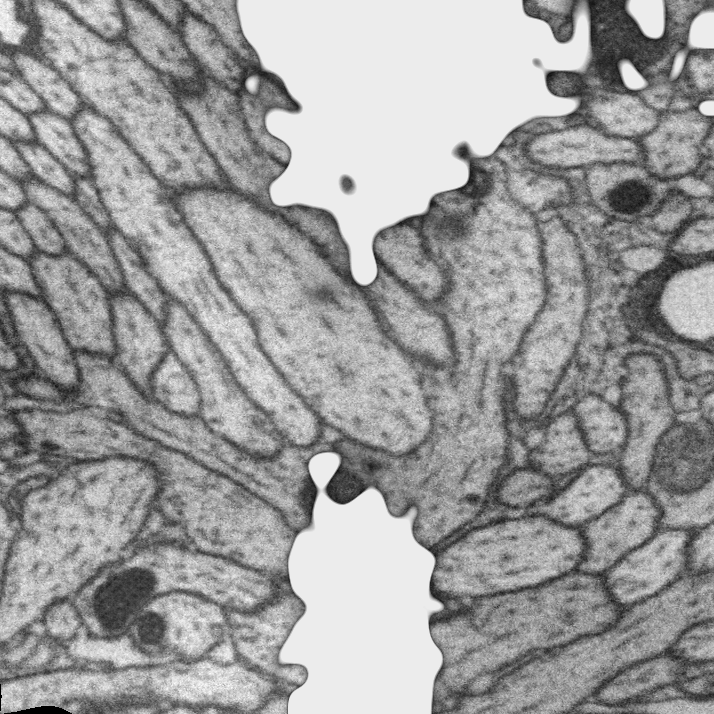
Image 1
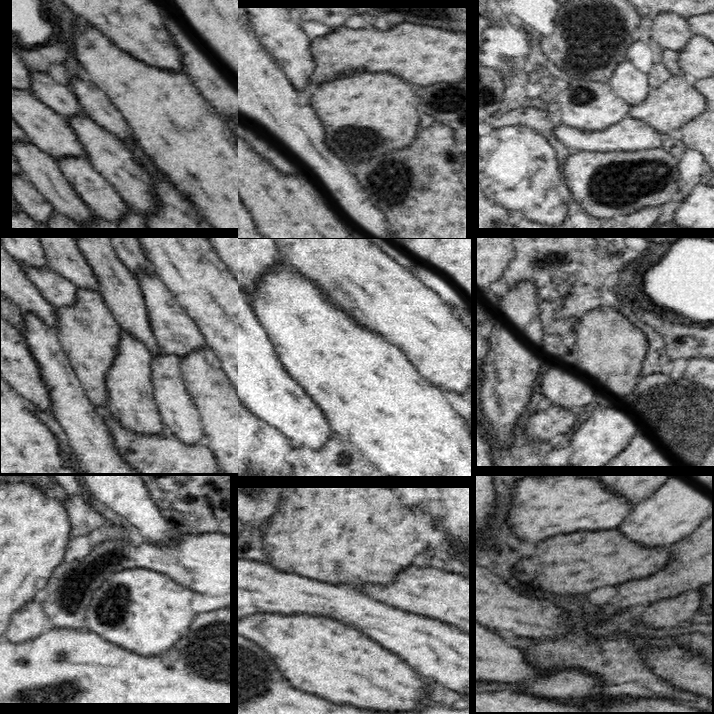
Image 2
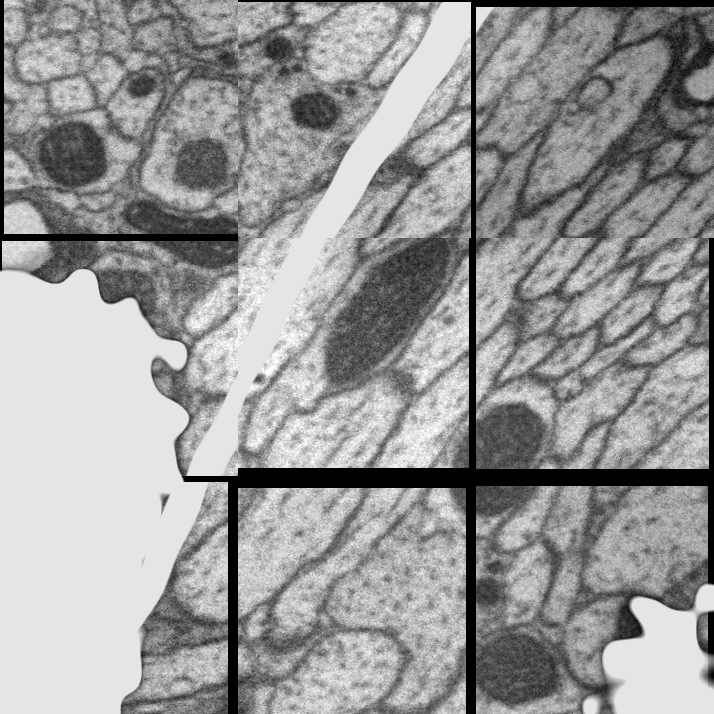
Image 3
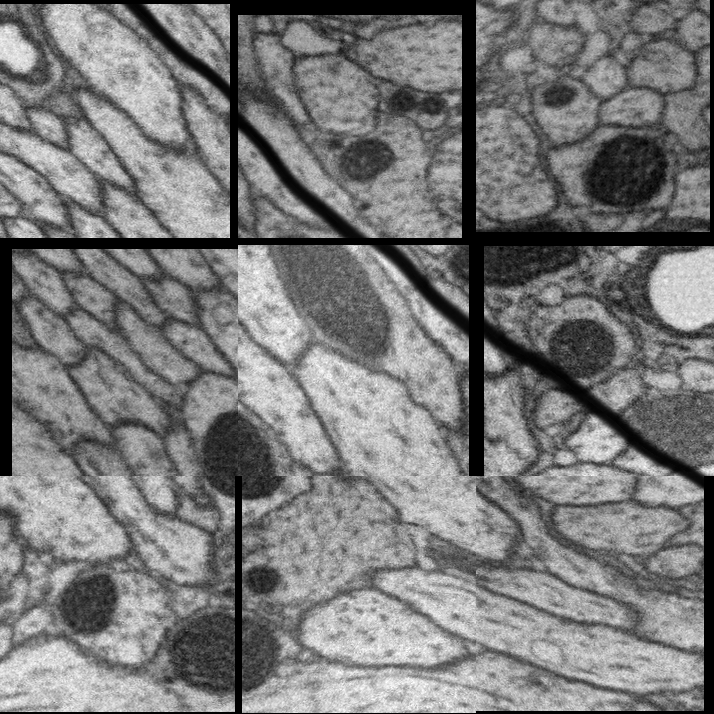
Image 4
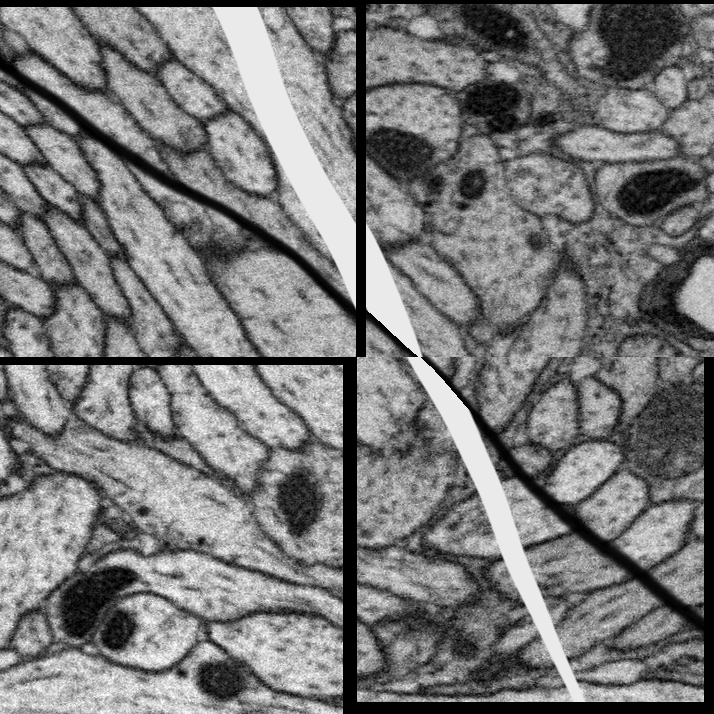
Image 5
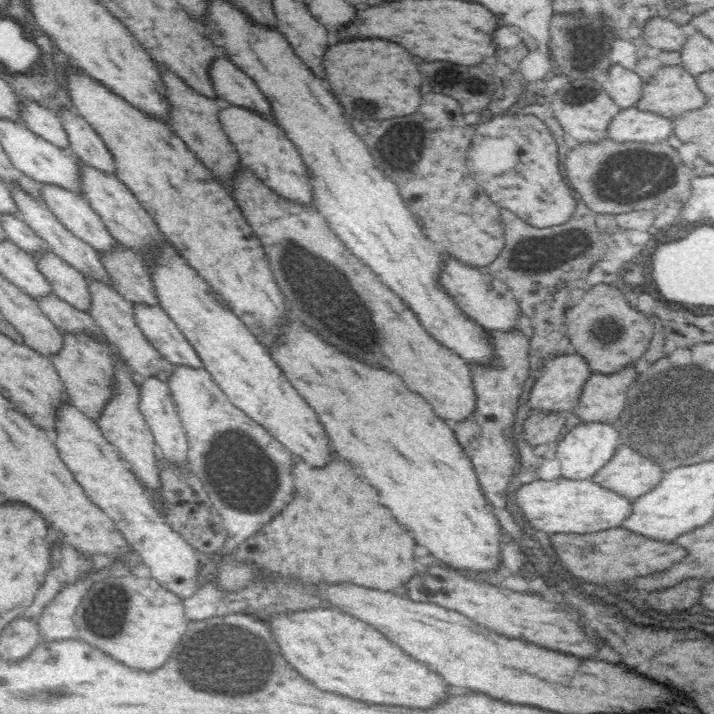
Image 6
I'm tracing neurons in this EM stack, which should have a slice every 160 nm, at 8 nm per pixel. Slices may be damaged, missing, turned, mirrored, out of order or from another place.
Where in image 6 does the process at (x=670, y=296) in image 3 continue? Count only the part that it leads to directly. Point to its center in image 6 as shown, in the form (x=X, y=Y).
(x=19, y=267)

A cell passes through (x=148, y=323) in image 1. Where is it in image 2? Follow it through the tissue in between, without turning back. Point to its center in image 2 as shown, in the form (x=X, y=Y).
(x=131, y=404)

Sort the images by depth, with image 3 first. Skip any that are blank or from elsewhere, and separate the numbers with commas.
3, 4, 6, 2, 5, 1

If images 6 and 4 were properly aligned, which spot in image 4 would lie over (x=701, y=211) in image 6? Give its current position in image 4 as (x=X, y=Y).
(x=687, y=218)

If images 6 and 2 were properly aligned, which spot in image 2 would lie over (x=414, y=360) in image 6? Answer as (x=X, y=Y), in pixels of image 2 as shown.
(x=420, y=347)

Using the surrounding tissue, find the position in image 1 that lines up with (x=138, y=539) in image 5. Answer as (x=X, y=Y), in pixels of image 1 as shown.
(x=158, y=533)

